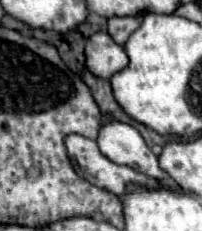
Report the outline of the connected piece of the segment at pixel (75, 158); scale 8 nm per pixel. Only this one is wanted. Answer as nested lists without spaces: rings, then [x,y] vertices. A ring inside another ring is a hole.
[[[70,134],[70,136],[66,136],[66,152],[68,152],[70,162],[74,164],[74,170],[78,172],[78,176],[82,176],[84,180],[90,180],[90,184],[94,184],[94,186],[98,186],[98,188],[102,188],[102,190],[108,190],[108,192],[116,194],[118,198],[122,198],[122,196],[126,194],[128,184],[138,184],[138,186],[144,186],[144,188],[160,188],[160,186],[164,186],[164,188],[170,188],[170,190],[174,190],[174,192],[184,192],[178,184],[170,184],[170,182],[164,182],[164,184],[162,184],[162,182],[158,182],[158,180],[154,180],[154,178],[150,178],[150,176],[146,176],[146,174],[140,174],[140,172],[132,170],[130,166],[114,164],[112,160],[108,160],[108,158],[100,152],[96,140],[90,140],[90,138],[86,138],[86,136],[80,136],[80,134]]]

